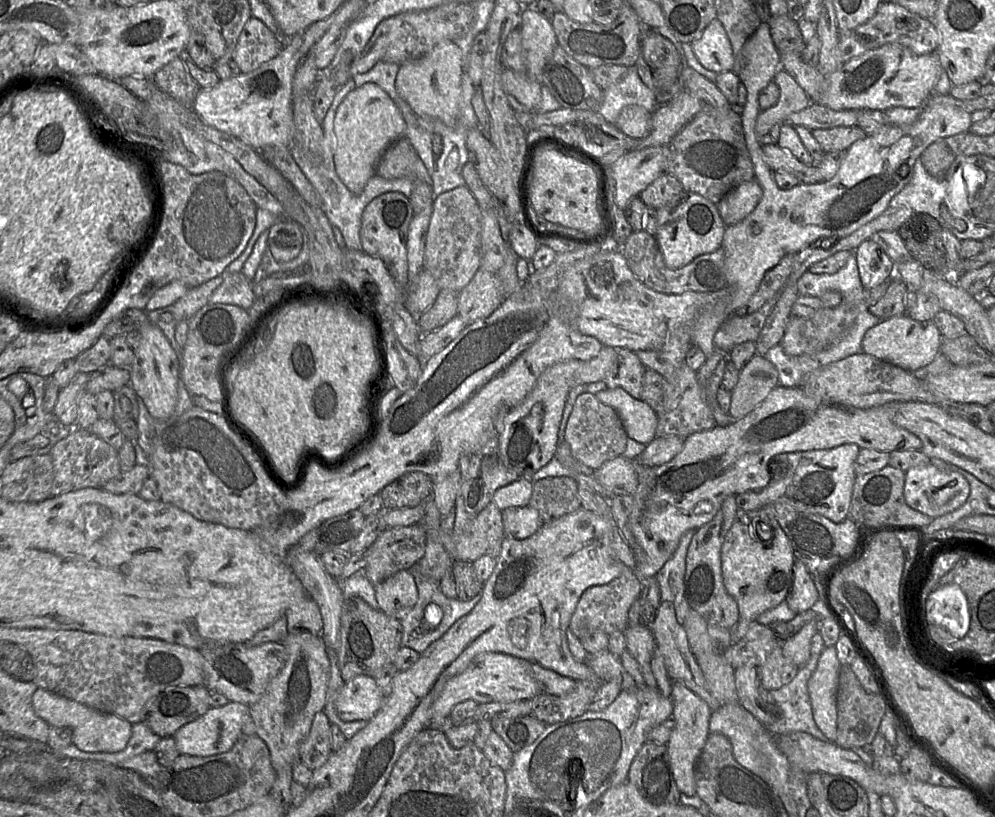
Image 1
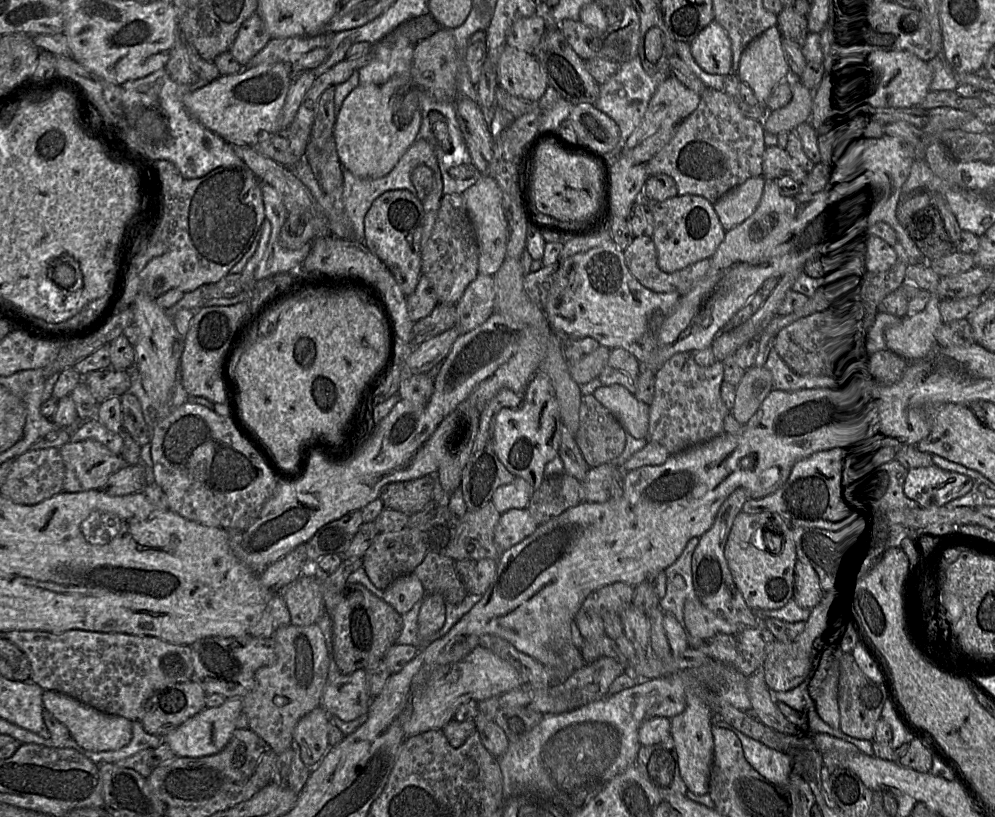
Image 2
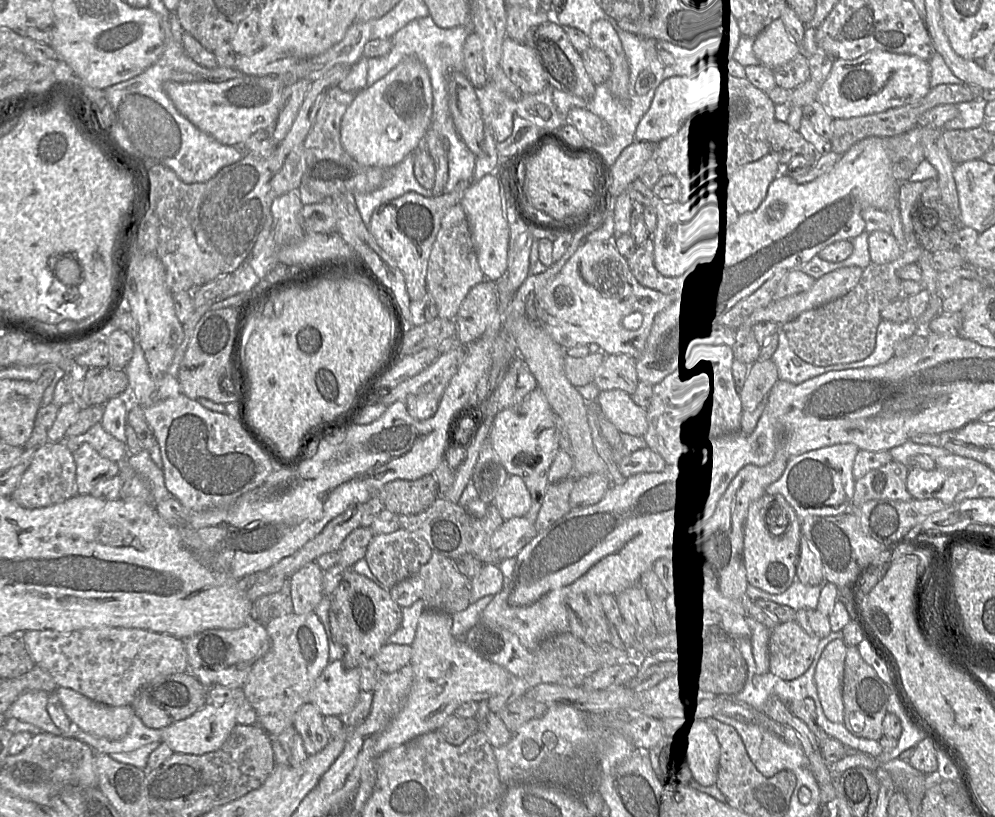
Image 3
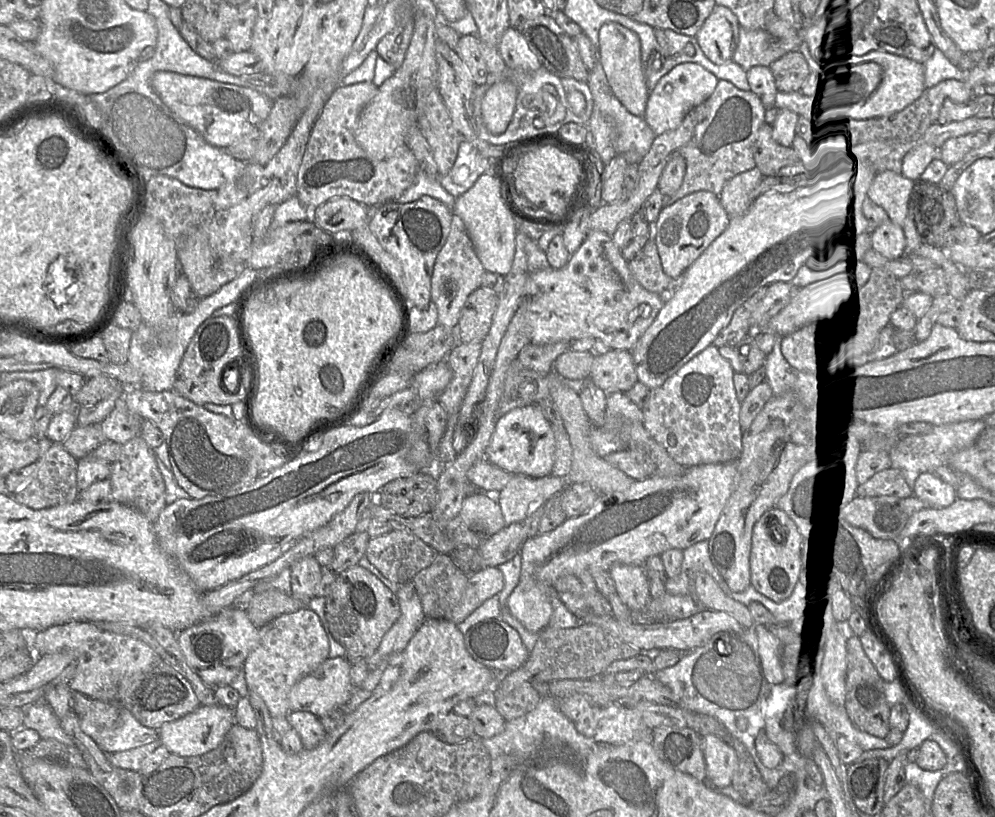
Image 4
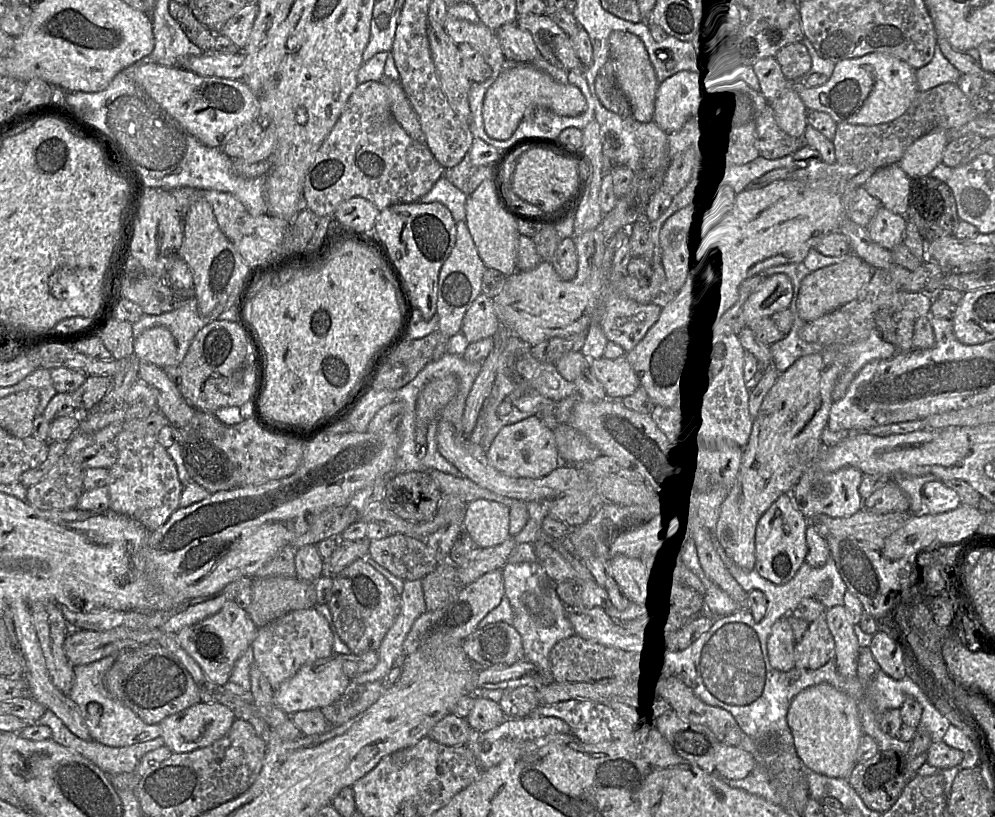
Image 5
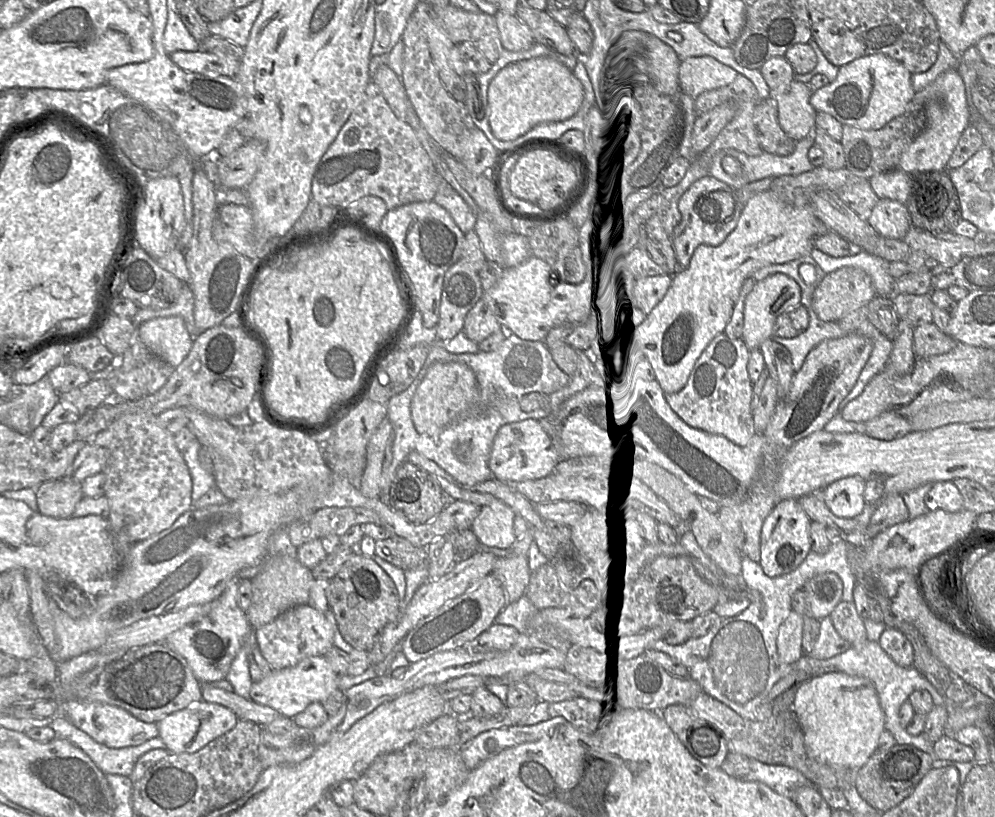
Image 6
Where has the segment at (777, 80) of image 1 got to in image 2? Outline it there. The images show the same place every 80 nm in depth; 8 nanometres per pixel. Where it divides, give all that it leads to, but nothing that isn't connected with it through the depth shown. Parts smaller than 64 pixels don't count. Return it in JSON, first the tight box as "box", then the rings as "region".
{"box":[763,73,813,134],"region":[[[789,73],[786,77],[792,91],[791,101],[784,107],[770,111],[763,124],[766,132],[779,134],[780,132],[794,131],[803,123],[809,122],[813,93],[803,85],[799,76]]]}

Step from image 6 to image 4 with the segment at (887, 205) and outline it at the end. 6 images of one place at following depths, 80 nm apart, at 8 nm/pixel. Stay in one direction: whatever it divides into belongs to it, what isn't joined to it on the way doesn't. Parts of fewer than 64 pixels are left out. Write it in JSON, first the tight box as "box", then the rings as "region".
{"box":[869,220,906,260],"region":[[[890,220],[869,233],[869,246],[891,260],[906,255],[903,229]]]}

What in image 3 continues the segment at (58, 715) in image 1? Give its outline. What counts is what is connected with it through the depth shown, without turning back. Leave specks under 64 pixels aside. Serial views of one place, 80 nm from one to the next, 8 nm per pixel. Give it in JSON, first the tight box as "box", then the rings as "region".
{"box":[57,687,135,740],"region":[[[57,687],[62,707],[82,731],[108,740],[119,740],[129,731],[135,714],[132,706],[110,706],[95,702],[69,688]]]}

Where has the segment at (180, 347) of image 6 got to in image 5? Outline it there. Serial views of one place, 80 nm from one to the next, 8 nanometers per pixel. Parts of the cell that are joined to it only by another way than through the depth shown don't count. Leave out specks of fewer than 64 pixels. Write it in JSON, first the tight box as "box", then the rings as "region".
{"box":[134,327,176,369],"region":[[[165,327],[149,328],[134,340],[134,356],[139,361],[155,364],[163,369],[171,369],[176,355],[176,340]]]}

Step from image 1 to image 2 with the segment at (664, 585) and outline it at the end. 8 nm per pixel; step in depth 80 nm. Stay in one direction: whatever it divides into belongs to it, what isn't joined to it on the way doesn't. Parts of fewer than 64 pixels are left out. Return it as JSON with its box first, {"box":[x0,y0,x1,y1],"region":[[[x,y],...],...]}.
{"box":[659,538,699,624],"region":[[[699,538],[688,541],[680,557],[666,569],[666,594],[659,601],[659,606],[665,613],[672,614],[681,624],[684,622],[684,605],[688,598],[695,597],[692,587],[692,555]]]}

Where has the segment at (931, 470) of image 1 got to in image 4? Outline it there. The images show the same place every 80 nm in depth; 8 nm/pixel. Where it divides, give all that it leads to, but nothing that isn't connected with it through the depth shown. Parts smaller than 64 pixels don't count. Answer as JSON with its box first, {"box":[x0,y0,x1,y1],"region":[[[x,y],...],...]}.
{"box":[912,472,957,508],"region":[[[930,472],[922,473],[917,477],[912,491],[913,495],[926,502],[928,507],[946,508],[957,499],[955,487]]]}

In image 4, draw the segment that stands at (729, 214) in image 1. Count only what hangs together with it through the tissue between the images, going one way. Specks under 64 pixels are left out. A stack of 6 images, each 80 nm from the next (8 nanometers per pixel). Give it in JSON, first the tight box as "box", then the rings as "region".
{"box":[720,166,762,217],"region":[[[756,166],[729,179],[722,188],[720,199],[731,217],[743,213],[762,194],[762,175]]]}

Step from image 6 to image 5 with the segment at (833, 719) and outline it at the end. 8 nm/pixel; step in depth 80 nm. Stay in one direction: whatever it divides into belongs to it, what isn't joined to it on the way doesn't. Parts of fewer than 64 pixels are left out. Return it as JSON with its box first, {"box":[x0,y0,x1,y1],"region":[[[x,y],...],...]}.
{"box":[787,683,865,780],"region":[[[827,683],[810,686],[796,695],[788,711],[787,724],[796,752],[808,768],[829,777],[848,780],[858,764],[856,753],[865,735],[858,703],[859,700],[845,690]]]}

